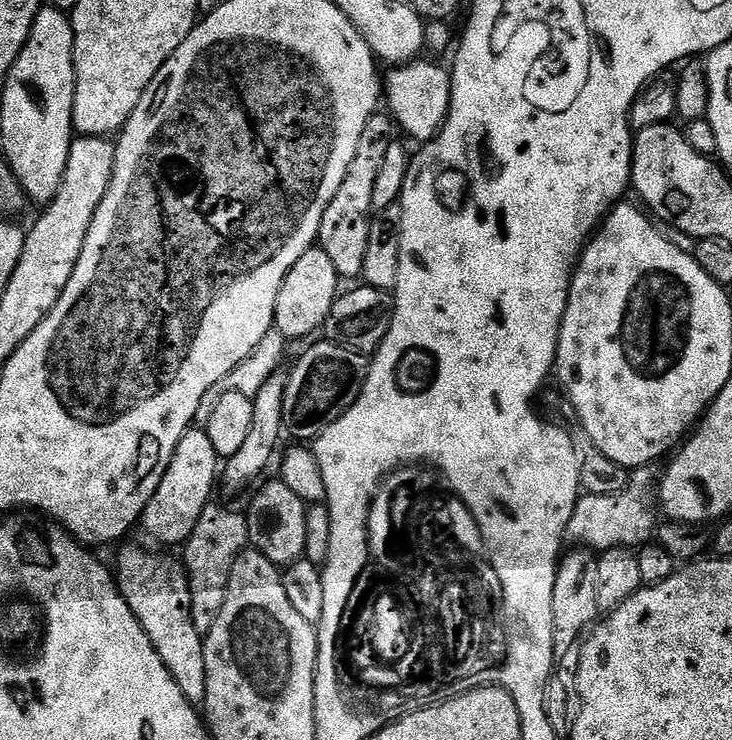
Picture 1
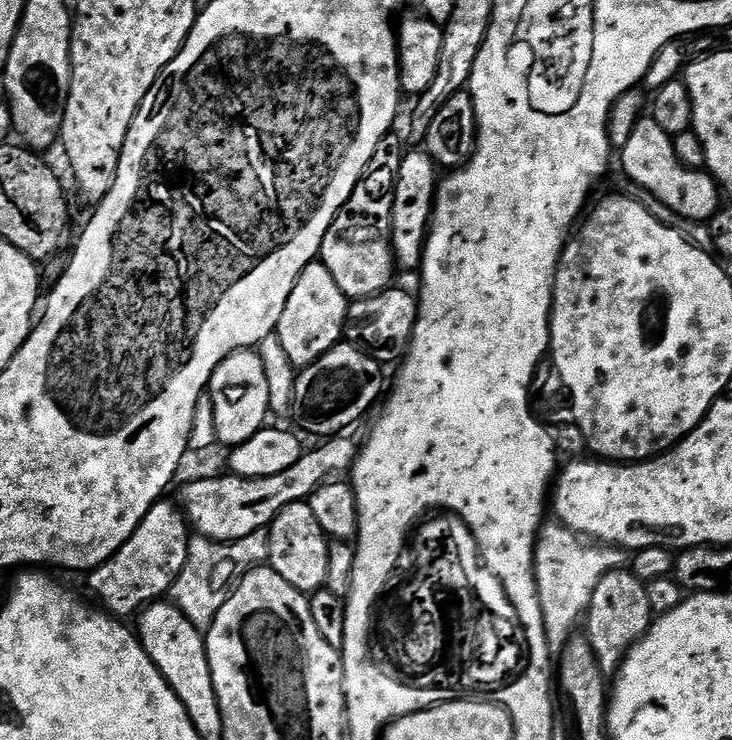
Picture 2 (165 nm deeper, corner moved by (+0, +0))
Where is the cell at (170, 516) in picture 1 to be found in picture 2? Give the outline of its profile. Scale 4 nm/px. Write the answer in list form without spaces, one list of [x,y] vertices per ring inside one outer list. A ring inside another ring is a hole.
[[[168,498],[157,500],[156,505],[148,511],[146,518],[138,526],[138,530],[134,530],[132,537],[108,561],[92,569],[87,577],[93,594],[101,600],[99,603],[111,615],[117,618],[128,618],[124,616],[132,615],[132,617],[135,617],[149,604],[157,603],[161,598],[167,597],[172,591],[172,584],[178,578],[178,574],[182,574],[188,557],[190,525],[183,511],[173,501],[172,504],[168,501]]]

